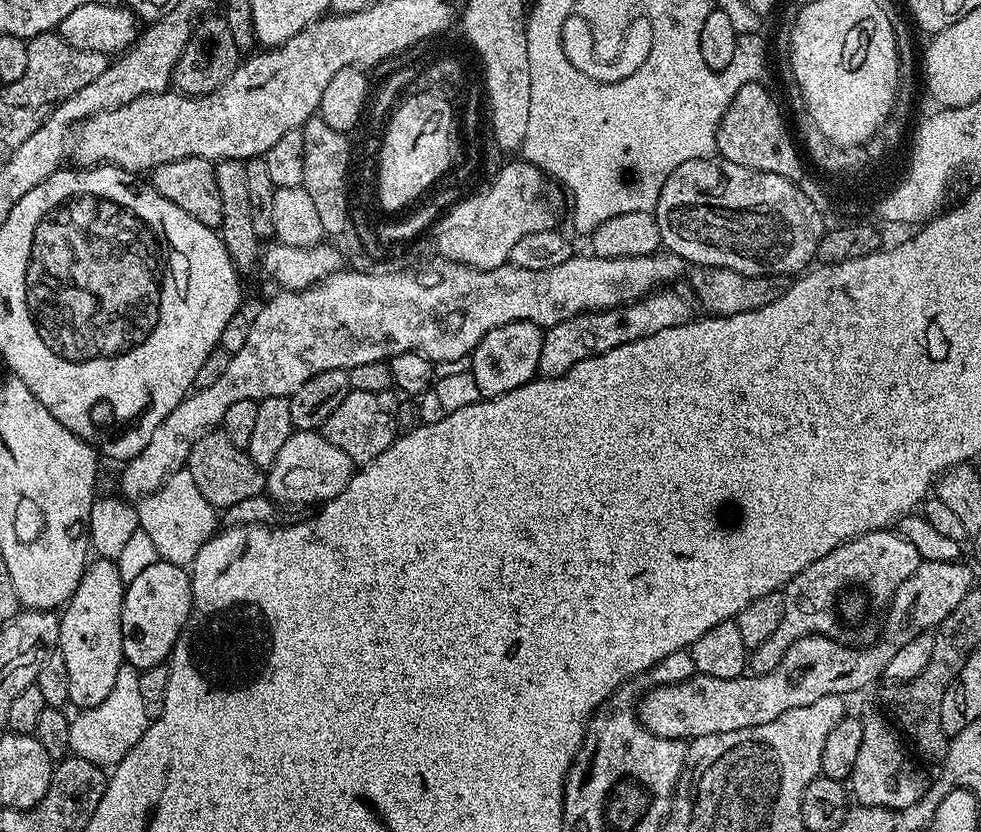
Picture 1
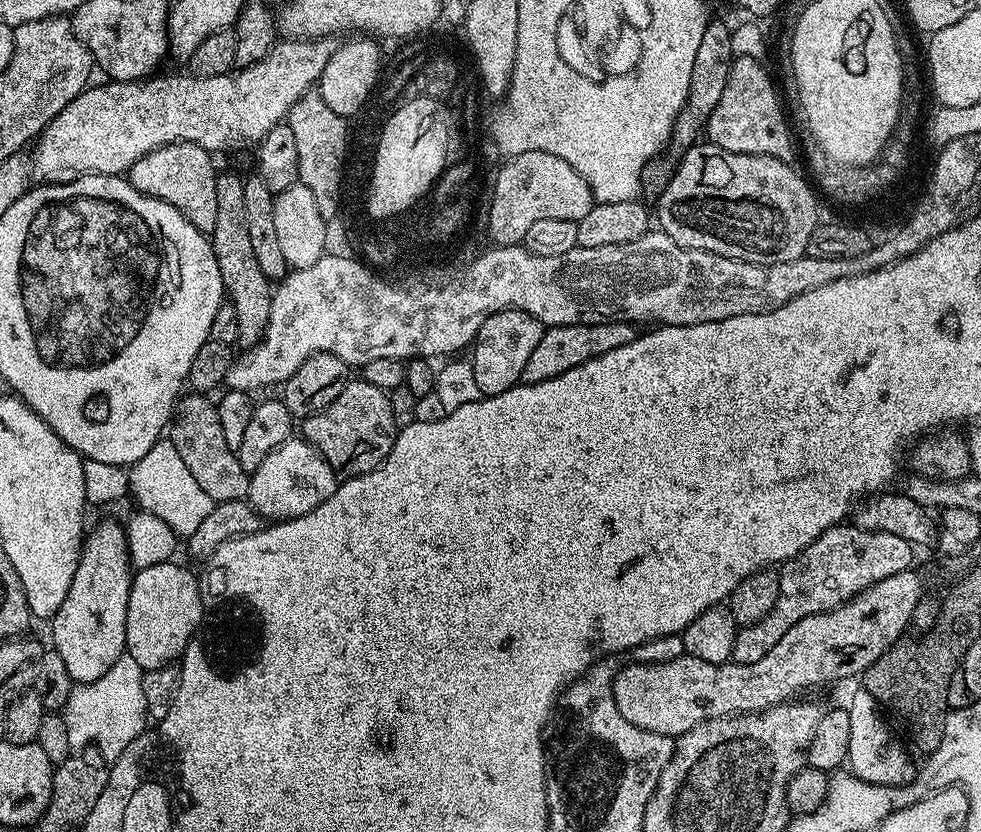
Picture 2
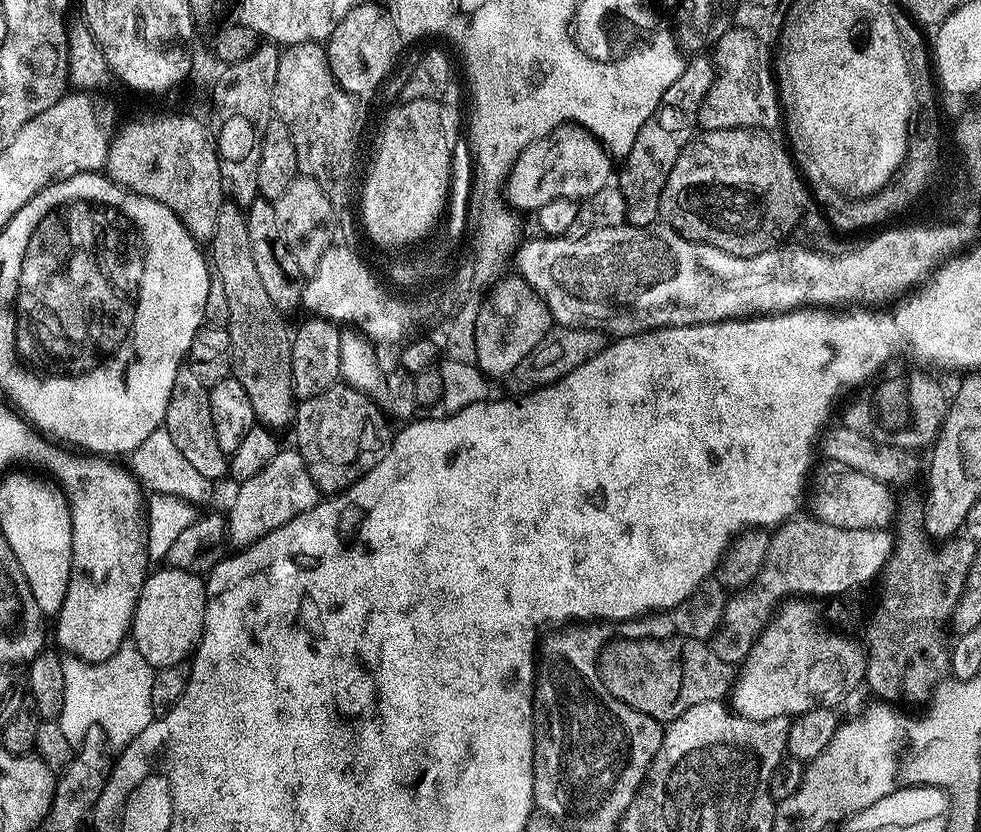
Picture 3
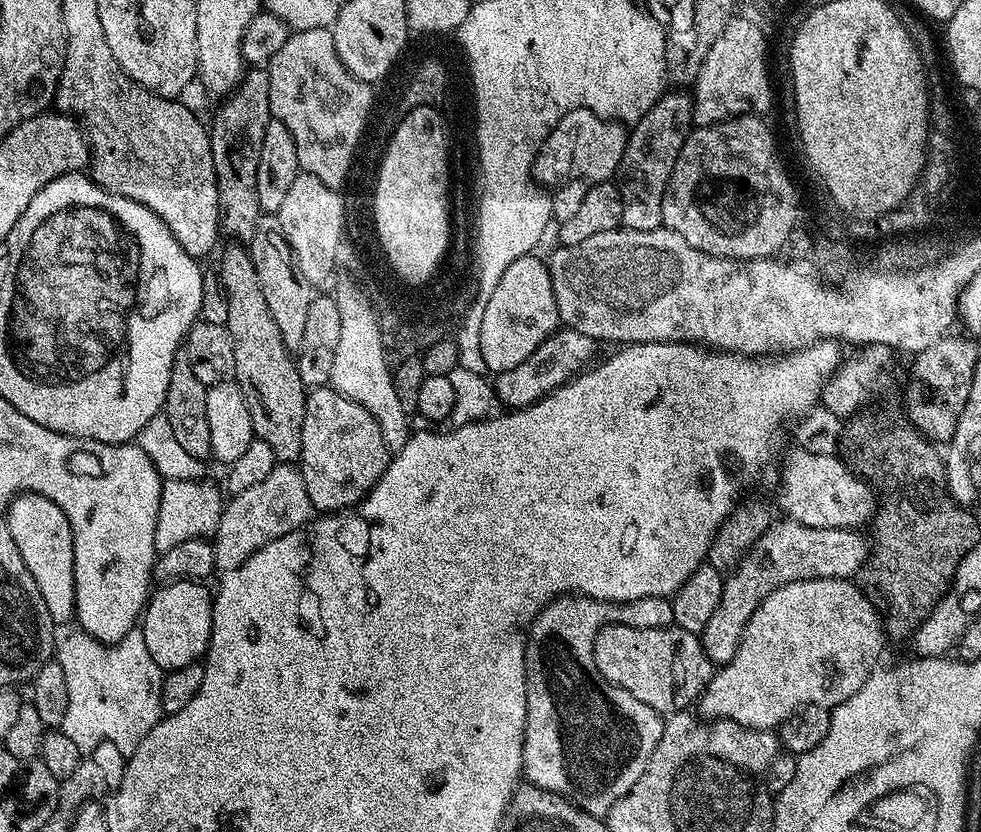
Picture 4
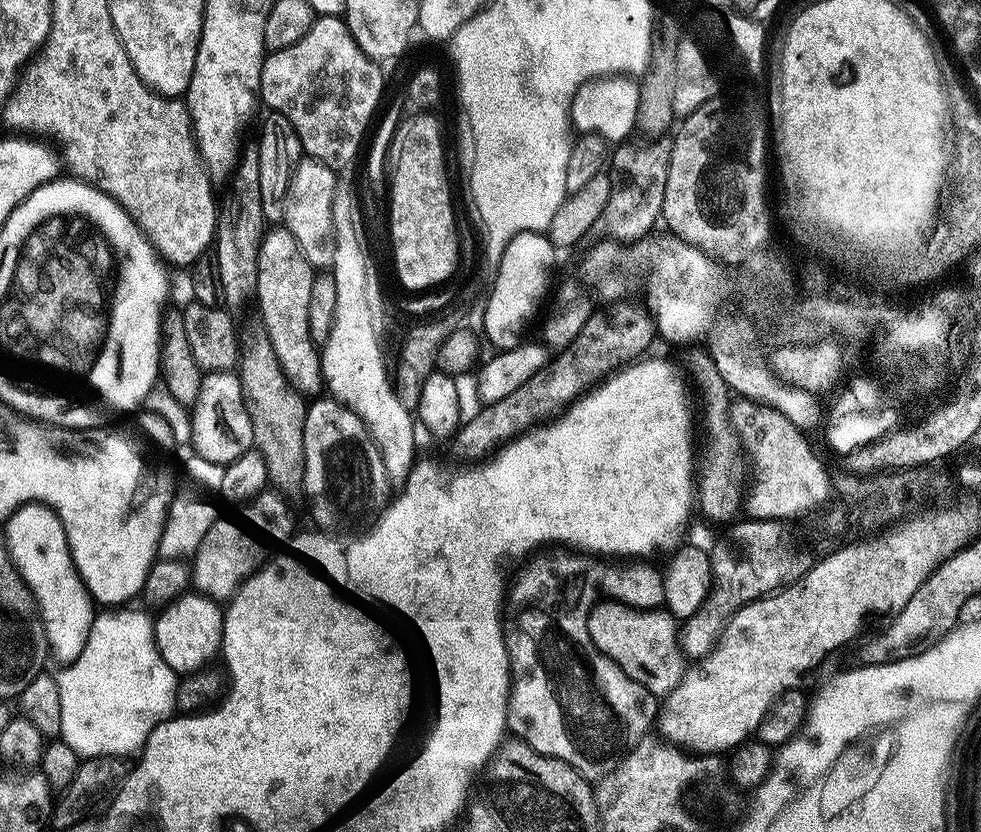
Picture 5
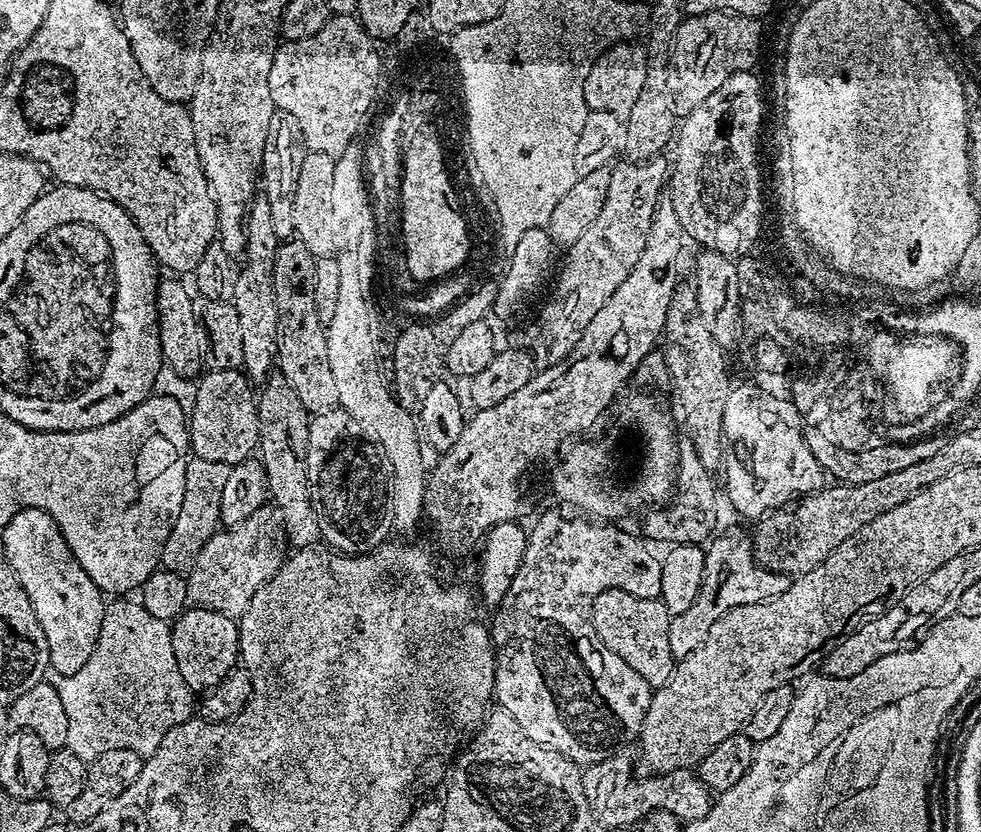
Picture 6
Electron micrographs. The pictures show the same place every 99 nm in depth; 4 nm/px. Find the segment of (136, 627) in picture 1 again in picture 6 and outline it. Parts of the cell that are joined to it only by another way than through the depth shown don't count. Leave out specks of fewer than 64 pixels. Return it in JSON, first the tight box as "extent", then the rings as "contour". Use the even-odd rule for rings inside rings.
{"extent":[171,608,240,694],"contour":[[[192,608],[171,621],[172,653],[178,662],[182,682],[193,693],[203,694],[218,686],[237,667],[240,659],[240,629],[237,621],[221,612]]]}

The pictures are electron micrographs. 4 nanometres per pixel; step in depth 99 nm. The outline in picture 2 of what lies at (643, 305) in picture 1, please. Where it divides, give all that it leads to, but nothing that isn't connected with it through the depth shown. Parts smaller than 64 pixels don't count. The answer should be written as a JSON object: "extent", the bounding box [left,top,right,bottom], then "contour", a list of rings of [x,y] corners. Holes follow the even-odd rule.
{"extent":[520,322,637,384],"contour":[[[626,322],[557,324],[545,327],[538,346],[534,346],[534,351],[530,353],[526,370],[522,370],[520,379],[526,384],[537,384],[550,378],[558,378],[566,374],[566,370],[574,370],[574,366],[590,362],[590,358],[598,358],[602,354],[610,354],[610,350],[618,350],[618,346],[626,346],[626,342],[630,342],[637,334],[637,325]]]}

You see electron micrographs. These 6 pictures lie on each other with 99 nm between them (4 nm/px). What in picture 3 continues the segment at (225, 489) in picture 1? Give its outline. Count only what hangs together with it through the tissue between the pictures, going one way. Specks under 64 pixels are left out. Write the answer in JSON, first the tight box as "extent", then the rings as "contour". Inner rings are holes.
{"extent":[163,370,229,482],"contour":[[[182,370],[171,392],[171,400],[167,403],[163,425],[178,451],[195,467],[197,474],[206,477],[211,482],[218,482],[218,479],[229,473],[229,459],[227,453],[218,448],[217,438],[214,437],[208,388],[202,383],[198,385],[198,388],[194,388],[194,382],[190,388],[186,380],[190,380],[190,373]]]}

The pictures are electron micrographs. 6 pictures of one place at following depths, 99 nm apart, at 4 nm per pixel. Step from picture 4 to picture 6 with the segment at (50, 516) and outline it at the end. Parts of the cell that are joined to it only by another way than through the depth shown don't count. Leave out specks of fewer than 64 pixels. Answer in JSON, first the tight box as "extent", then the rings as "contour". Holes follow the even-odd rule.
{"extent":[2,508,106,676],"contour":[[[24,508],[18,514],[10,518],[8,525],[2,530],[4,544],[2,551],[6,554],[6,562],[10,570],[16,573],[16,578],[22,590],[26,592],[26,598],[30,598],[30,606],[34,608],[34,614],[38,618],[38,626],[42,628],[48,647],[48,663],[51,671],[60,676],[69,676],[86,666],[90,654],[100,637],[102,626],[102,614],[106,607],[105,597],[88,574],[82,570],[82,566],[74,558],[66,538],[58,530],[54,518],[37,508]]]}

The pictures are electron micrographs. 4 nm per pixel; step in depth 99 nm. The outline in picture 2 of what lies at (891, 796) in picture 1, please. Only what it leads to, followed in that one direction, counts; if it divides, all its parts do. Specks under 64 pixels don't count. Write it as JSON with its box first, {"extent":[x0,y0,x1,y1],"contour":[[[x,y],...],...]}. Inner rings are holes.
{"extent":[846,686,918,787],"contour":[[[860,686],[846,701],[846,707],[850,714],[850,750],[846,764],[847,767],[852,767],[849,768],[851,775],[858,777],[862,782],[878,786],[902,787],[910,783],[916,777],[918,764],[908,757],[909,749],[904,749],[896,741],[895,734],[888,729],[889,721],[880,703]]]}

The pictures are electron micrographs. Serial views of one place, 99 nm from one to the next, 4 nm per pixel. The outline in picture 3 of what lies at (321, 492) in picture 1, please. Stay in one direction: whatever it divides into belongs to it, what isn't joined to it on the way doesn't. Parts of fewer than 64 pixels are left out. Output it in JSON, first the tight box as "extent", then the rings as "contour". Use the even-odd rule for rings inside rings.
{"extent":[227,450,322,549],"contour":[[[281,450],[272,459],[270,466],[258,470],[254,478],[243,481],[232,500],[232,509],[227,509],[228,538],[237,549],[247,548],[256,540],[261,540],[270,530],[278,530],[298,514],[310,510],[322,499],[320,488],[312,477],[308,463],[298,450]]]}

